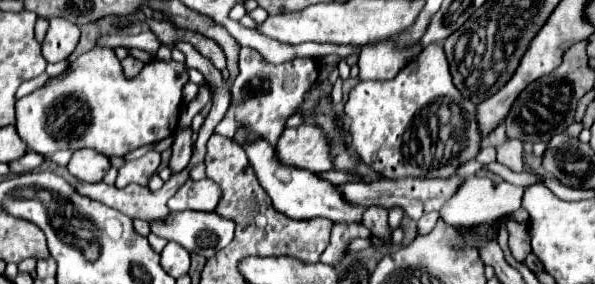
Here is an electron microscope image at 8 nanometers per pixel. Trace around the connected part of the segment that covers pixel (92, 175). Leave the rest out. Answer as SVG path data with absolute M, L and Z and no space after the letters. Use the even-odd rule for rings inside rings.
M83 148L73 154L67 168L79 182L99 182L111 168L111 162L107 156L91 148Z

